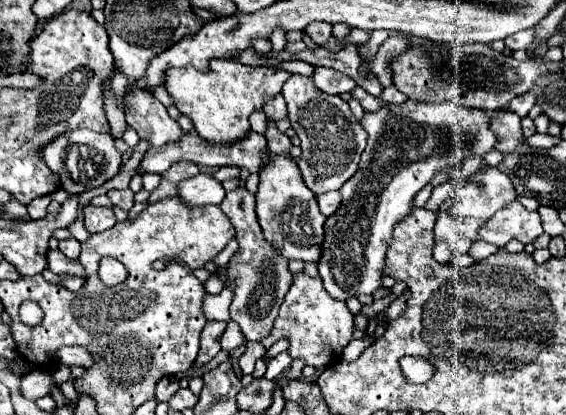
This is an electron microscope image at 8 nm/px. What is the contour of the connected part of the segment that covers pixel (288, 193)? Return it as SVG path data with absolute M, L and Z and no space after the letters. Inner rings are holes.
M271 154L271 160L273 162L267 164L259 174L257 192L257 216L263 236L283 258L317 264L323 250L323 224L327 218L319 212L315 194L305 186L297 162L289 156L275 154Z

